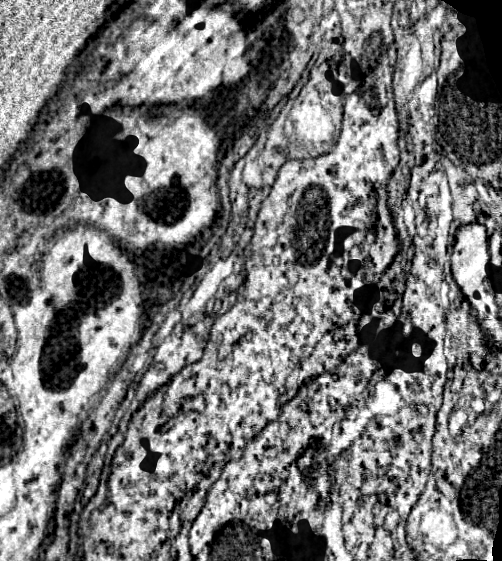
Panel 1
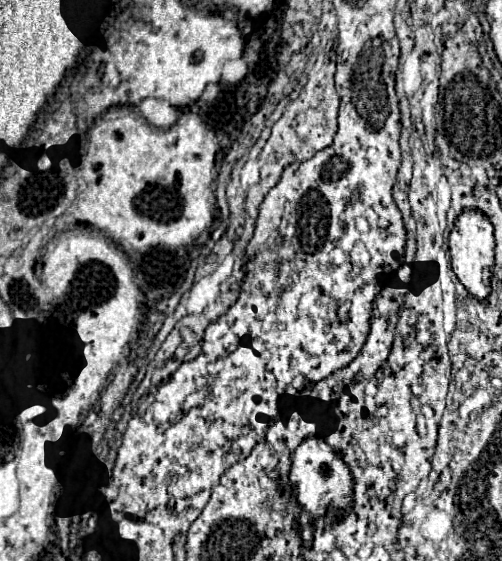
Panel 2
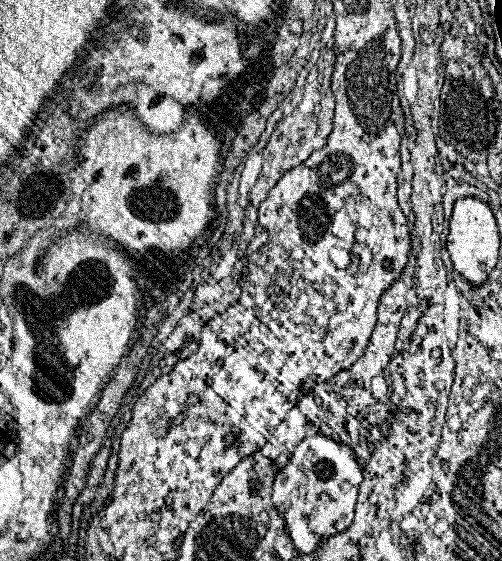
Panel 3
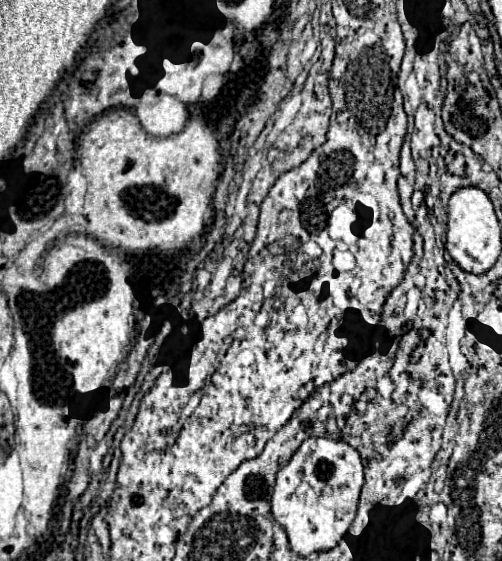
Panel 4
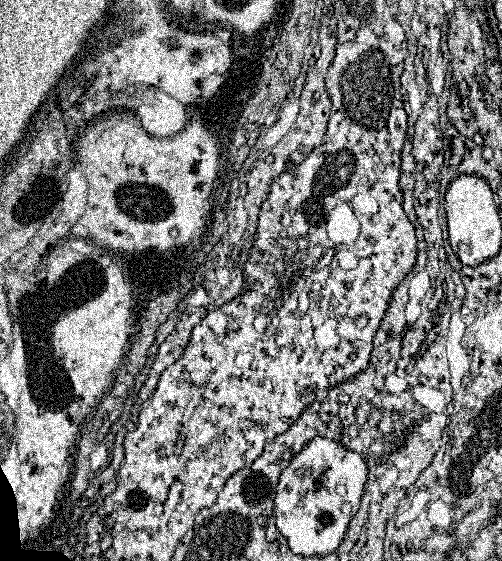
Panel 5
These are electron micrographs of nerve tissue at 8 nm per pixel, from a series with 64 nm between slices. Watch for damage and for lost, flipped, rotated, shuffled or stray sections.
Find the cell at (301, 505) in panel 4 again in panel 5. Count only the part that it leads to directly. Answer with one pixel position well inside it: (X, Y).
(317, 496)

